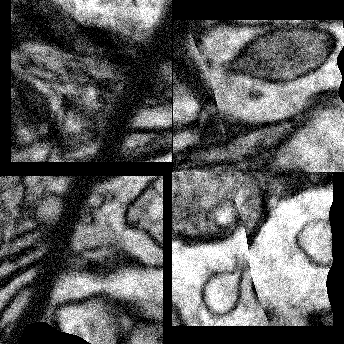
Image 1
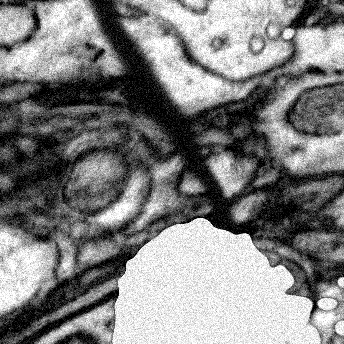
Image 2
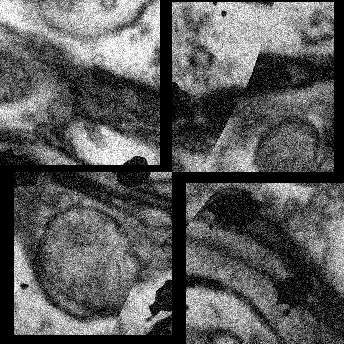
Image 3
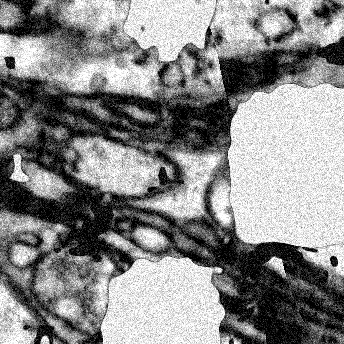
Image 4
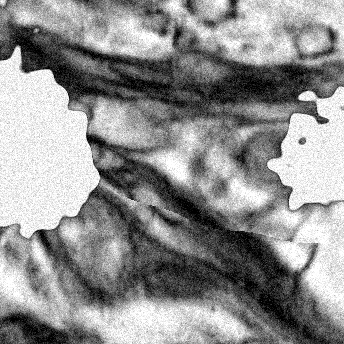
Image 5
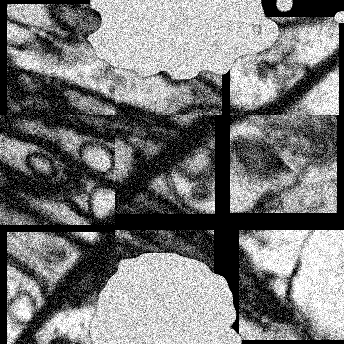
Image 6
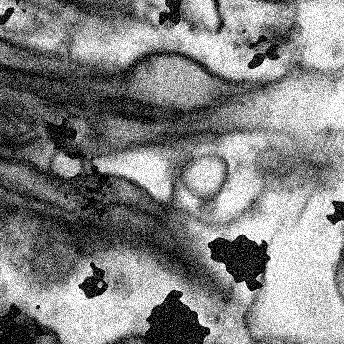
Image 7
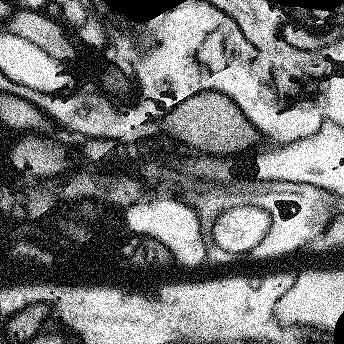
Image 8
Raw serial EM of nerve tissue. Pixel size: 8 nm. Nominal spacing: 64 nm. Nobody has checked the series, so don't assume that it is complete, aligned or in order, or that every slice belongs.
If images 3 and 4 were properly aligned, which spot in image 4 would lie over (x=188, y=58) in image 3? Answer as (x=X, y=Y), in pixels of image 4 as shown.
(x=190, y=67)

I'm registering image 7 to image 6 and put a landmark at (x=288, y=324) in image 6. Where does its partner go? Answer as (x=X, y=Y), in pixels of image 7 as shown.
(x=252, y=328)

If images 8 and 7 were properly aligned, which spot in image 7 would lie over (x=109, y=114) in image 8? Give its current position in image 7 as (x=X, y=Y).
(x=96, y=44)

